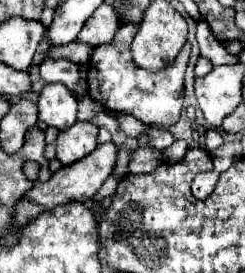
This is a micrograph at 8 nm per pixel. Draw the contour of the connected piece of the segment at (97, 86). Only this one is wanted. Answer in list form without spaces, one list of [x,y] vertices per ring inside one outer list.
[[[124,24],[110,44],[94,48],[88,64],[88,92],[102,106],[120,114],[136,116],[136,120],[148,126],[176,124],[180,120],[180,112],[184,106],[184,72],[190,58],[190,44],[184,44],[182,52],[170,68],[164,68],[162,72],[148,72],[138,68],[130,54],[130,44],[136,32],[136,24]]]

